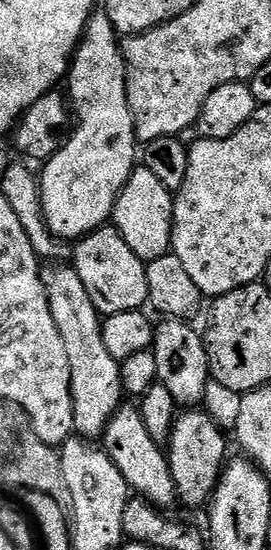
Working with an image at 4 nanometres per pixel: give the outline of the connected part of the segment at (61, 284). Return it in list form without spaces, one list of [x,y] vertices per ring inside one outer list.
[[[43,263],[40,278],[44,282],[44,294],[48,294],[52,322],[56,322],[56,330],[60,330],[68,357],[74,432],[83,438],[101,437],[112,414],[124,402],[121,363],[112,358],[112,354],[108,354],[108,346],[104,346],[103,317],[96,310],[92,298],[88,298],[88,290],[84,290],[84,282],[80,282],[80,274],[76,274],[73,263]]]

